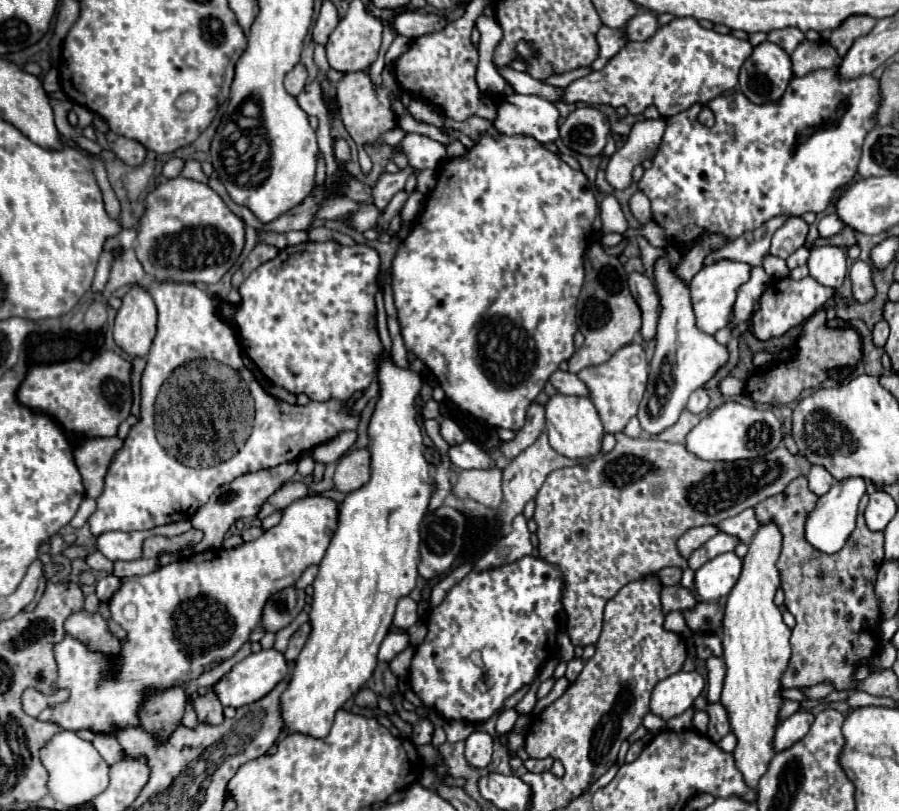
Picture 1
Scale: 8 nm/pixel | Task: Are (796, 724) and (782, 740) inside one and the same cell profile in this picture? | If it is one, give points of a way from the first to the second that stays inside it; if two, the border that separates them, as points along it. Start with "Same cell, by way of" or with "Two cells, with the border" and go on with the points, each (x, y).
Same cell, by way of (787, 732)

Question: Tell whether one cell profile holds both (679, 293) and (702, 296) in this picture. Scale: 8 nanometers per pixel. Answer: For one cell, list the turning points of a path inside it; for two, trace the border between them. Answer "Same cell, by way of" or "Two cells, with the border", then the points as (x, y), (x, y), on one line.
Two cells, with the border (690, 284), (691, 299), (697, 325), (699, 326), (699, 329), (701, 331), (704, 331), (705, 333), (714, 336)

